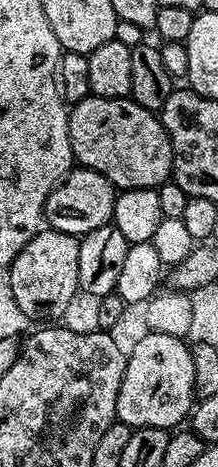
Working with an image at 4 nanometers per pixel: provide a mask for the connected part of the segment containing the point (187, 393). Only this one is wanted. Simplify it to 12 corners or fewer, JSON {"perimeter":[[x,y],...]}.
{"perimeter":[[185,338],[129,348],[117,422],[174,429],[196,396]]}

